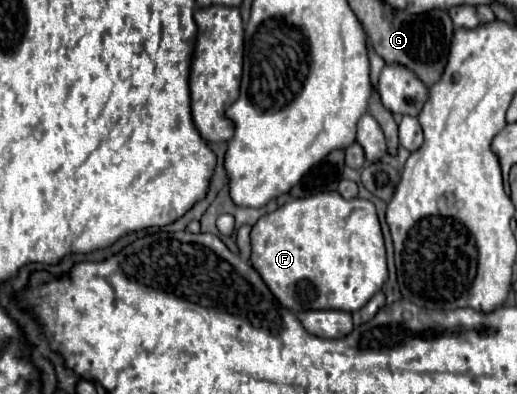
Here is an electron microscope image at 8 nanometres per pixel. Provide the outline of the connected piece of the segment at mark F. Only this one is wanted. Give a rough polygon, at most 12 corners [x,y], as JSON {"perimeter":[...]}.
{"perimeter":[[294,199],[250,261],[296,313],[362,309],[388,279],[374,203]]}

